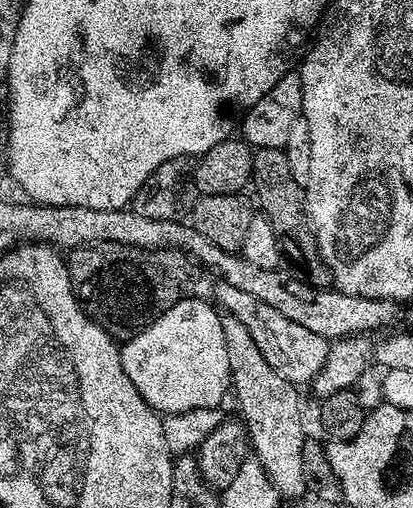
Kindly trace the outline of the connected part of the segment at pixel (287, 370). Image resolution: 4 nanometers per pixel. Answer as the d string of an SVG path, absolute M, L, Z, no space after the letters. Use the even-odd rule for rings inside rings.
M226 284L225 291L227 293L215 299L216 306L226 307L230 311L228 314L234 320L242 322L250 330L251 337L258 346L259 352L266 358L267 365L271 365L276 373L291 383L312 384L313 379L323 369L324 362L327 361L330 340L320 336L319 333L313 333L304 325L299 325L298 321L284 316L279 309L265 304L251 293L237 289L235 285Z

